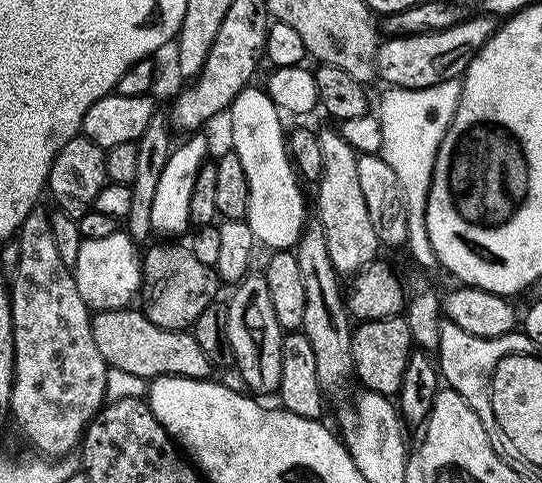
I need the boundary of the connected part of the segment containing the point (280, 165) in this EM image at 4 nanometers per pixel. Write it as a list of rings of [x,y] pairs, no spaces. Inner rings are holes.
[[[249,84],[237,94],[236,100],[230,105],[227,113],[230,124],[230,136],[232,138],[232,152],[240,160],[246,178],[246,213],[244,220],[253,232],[255,239],[262,245],[274,246],[270,248],[283,249],[292,248],[297,245],[301,237],[304,225],[302,220],[302,196],[298,190],[296,180],[298,176],[289,156],[286,131],[282,126],[281,111],[270,95],[263,88],[256,88],[256,85]]]

